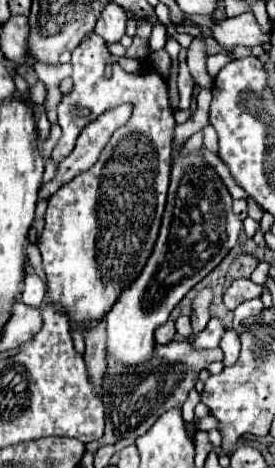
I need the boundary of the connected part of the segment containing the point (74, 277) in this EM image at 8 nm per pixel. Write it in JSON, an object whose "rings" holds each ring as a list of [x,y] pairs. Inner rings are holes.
{"rings":[[[90,34],[88,40],[84,40],[74,52],[72,52],[72,80],[74,80],[74,90],[62,98],[58,106],[58,124],[62,128],[62,136],[56,142],[52,150],[54,162],[64,160],[76,144],[76,138],[80,136],[82,128],[96,120],[100,114],[104,114],[110,108],[116,108],[120,104],[130,102],[134,106],[130,120],[114,132],[110,138],[110,144],[104,146],[98,162],[78,174],[70,184],[62,186],[50,200],[46,208],[46,226],[40,234],[38,248],[42,252],[44,260],[44,272],[48,276],[48,298],[52,304],[64,308],[70,312],[70,318],[78,324],[78,330],[82,332],[92,320],[104,318],[104,314],[112,308],[116,302],[118,294],[122,288],[130,286],[140,270],[144,268],[154,240],[158,236],[164,204],[166,204],[166,192],[168,192],[168,178],[170,178],[170,148],[172,148],[172,138],[174,138],[174,110],[168,102],[168,84],[166,78],[160,74],[154,74],[150,68],[148,72],[124,72],[120,64],[112,64],[112,76],[104,78],[104,62],[110,56],[106,50],[106,44],[100,36]],[[74,106],[86,106],[90,108],[88,116],[74,116],[72,108]]]}

